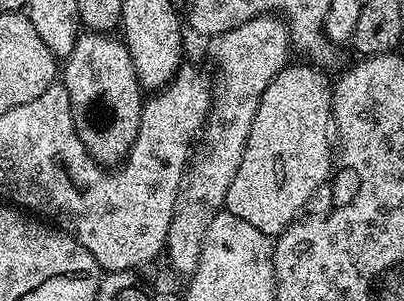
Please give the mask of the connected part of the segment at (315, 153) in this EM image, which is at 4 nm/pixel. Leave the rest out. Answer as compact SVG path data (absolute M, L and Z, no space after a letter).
M306 62L294 65L288 65L281 69L281 73L277 73L277 77L273 77L273 81L269 81L269 89L265 89L265 93L261 93L261 105L257 105L257 117L253 117L253 125L249 129L249 141L245 145L245 157L241 157L241 165L237 169L237 177L233 177L233 185L229 185L229 193L225 210L233 213L237 217L241 217L241 221L249 221L249 225L254 225L256 229L261 229L261 233L278 237L278 235L300 218L303 206L310 201L315 195L315 190L319 186L326 184L333 175L333 124L331 122L331 89L332 84L327 83L327 79L322 75L320 68L315 65L308 65Z

